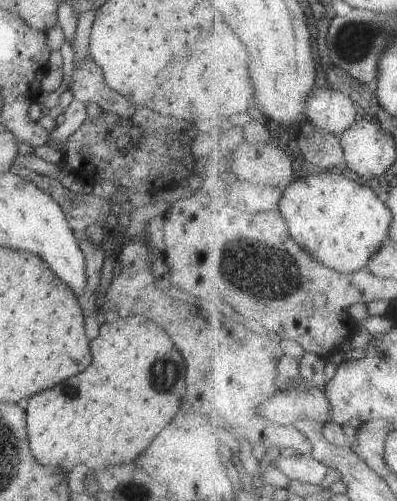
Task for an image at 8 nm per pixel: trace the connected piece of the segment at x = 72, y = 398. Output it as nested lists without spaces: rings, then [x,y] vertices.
[[[111,316],[100,326],[98,336],[91,340],[91,350],[93,362],[83,370],[83,374],[67,378],[55,388],[43,390],[27,399],[27,438],[33,456],[42,465],[60,468],[66,474],[75,465],[87,465],[87,468],[96,470],[133,462],[173,420],[186,392],[183,356],[175,350],[167,332],[145,316]]]

